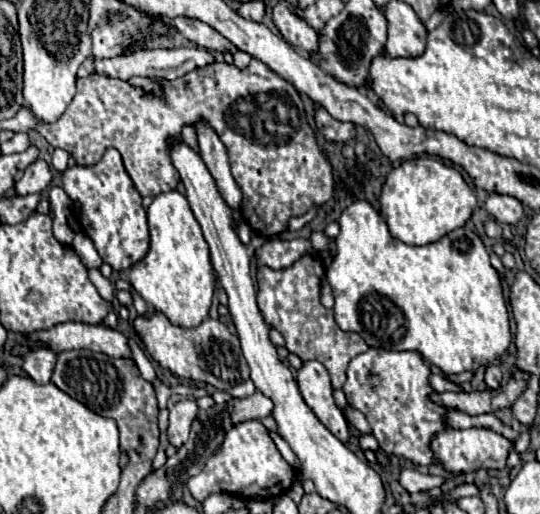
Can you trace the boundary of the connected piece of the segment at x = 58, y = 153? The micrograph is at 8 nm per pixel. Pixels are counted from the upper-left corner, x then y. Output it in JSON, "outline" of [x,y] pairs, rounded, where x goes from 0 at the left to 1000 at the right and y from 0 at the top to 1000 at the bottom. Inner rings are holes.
{"outline":[[[102,288],[102,296],[98,296],[98,327],[117,335],[124,327],[124,319],[128,319],[128,300],[120,292],[113,292],[113,288]]]}

